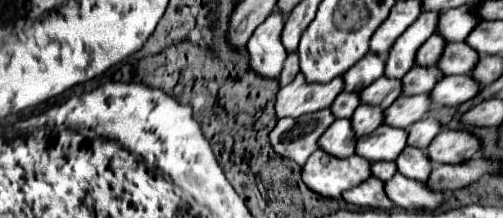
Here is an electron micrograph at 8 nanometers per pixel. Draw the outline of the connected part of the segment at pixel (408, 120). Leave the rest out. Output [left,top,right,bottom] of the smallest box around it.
[386,94,434,128]

